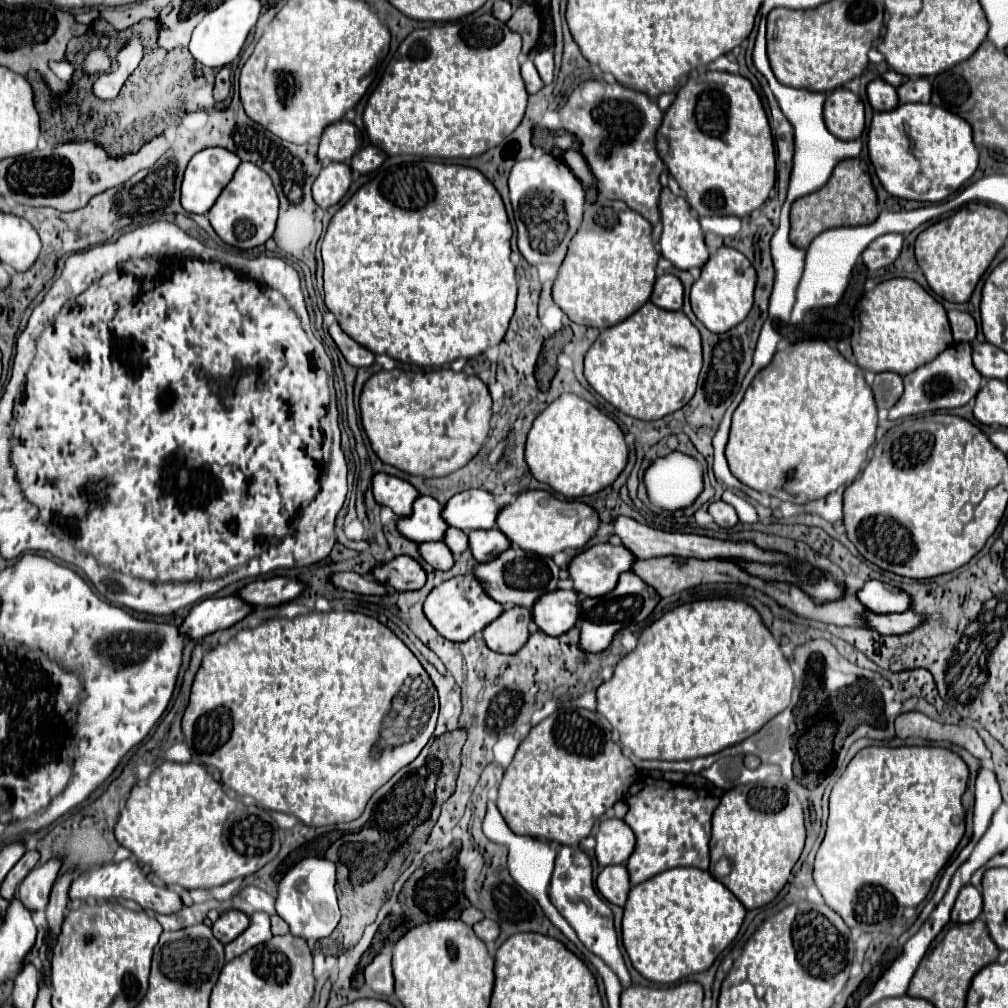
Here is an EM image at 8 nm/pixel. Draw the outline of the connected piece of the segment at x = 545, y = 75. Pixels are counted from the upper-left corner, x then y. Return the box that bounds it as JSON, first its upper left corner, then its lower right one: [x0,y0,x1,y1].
[534,51,554,83]

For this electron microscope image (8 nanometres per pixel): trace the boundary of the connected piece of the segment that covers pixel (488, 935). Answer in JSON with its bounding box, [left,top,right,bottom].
[474,919,500,943]

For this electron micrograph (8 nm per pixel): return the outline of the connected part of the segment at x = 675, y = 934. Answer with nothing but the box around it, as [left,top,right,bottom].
[622,867,744,985]

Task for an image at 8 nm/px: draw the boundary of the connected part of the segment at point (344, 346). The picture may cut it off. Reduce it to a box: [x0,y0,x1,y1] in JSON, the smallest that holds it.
[328,323,376,367]

